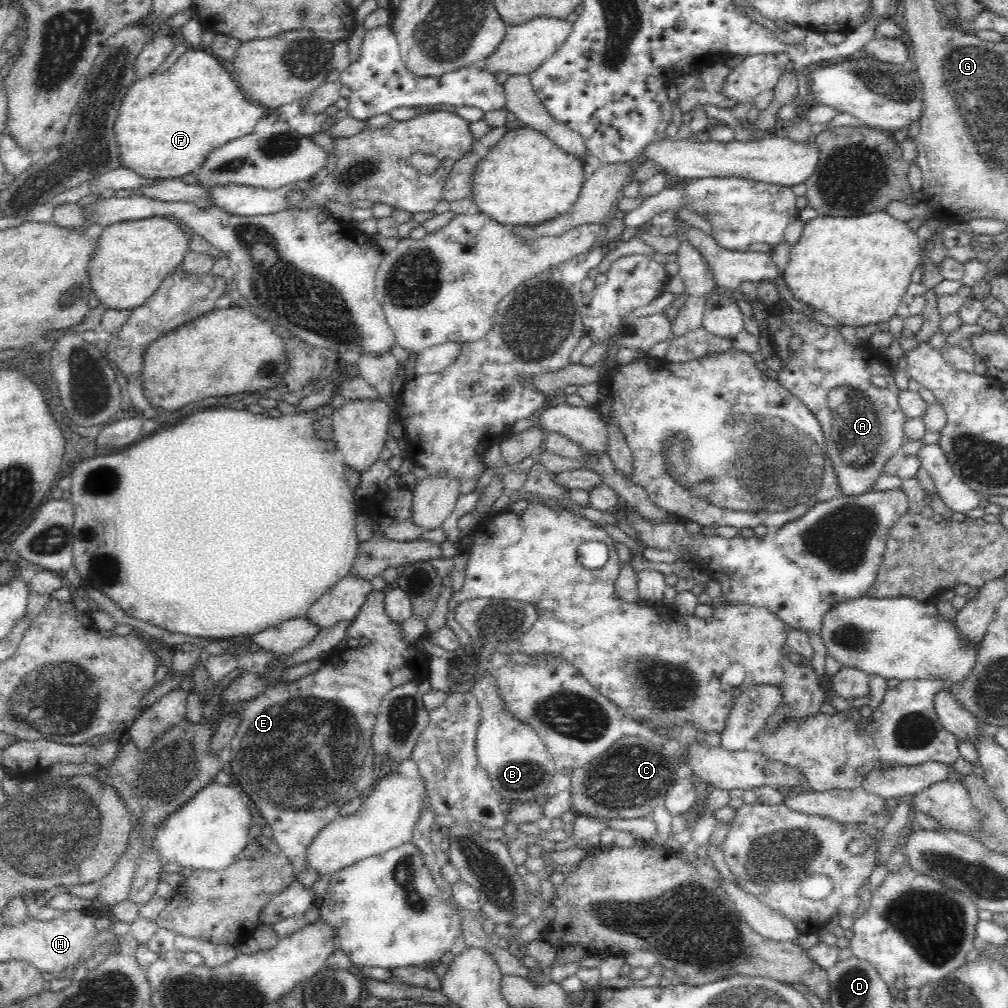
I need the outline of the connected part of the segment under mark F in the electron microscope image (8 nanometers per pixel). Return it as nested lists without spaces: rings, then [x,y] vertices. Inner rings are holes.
[[[188,47],[186,51],[172,57],[168,70],[137,78],[127,91],[119,106],[119,113],[114,125],[114,134],[119,148],[119,157],[124,167],[146,178],[171,179],[182,174],[192,173],[206,156],[226,144],[252,134],[255,124],[264,116],[264,106],[244,98],[237,82],[225,65],[210,55],[203,48]]]

